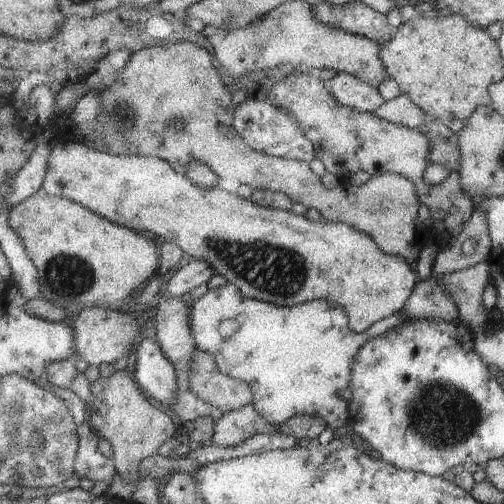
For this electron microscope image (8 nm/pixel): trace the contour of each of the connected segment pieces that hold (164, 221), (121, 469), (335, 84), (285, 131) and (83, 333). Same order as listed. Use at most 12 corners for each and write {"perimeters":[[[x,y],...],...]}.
{"perimeters":[[[57,142],[43,193],[177,243],[247,298],[364,333],[405,257],[349,224]],[[125,370],[91,383],[86,416],[110,442],[119,476],[172,441],[171,412]],[[348,72],[328,82],[335,100],[374,113],[385,104],[375,85]],[[268,100],[234,110],[257,152],[301,162],[318,152],[297,118]],[[81,308],[74,326],[80,358],[113,365],[136,351],[135,314]]]}

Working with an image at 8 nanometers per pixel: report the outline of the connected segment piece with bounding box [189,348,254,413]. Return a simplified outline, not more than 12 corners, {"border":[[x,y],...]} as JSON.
{"border":[[196,348],[191,390],[224,413],[253,405],[251,384]]}

